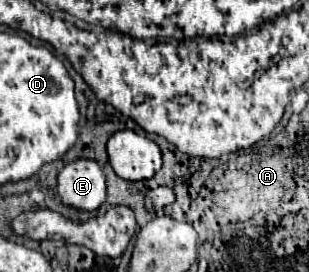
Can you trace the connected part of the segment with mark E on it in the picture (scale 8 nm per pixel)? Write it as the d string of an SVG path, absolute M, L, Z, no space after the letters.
M77 159L61 169L57 193L69 207L95 211L105 203L105 175L97 161Z

